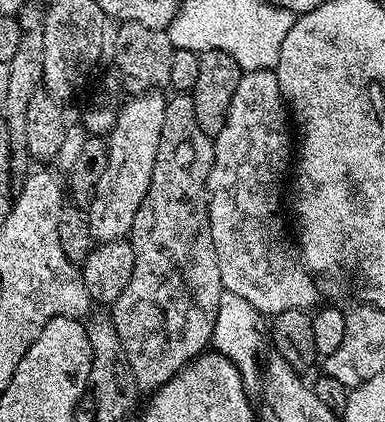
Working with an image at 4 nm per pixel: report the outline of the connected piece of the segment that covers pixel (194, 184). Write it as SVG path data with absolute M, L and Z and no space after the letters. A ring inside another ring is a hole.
M175 93L167 99L165 105L165 125L161 129L161 145L157 145L157 161L153 161L153 177L149 181L149 193L145 193L145 201L137 209L137 217L133 217L131 234L129 236L133 245L133 277L129 277L129 285L115 303L110 304L109 314L113 325L117 325L117 337L121 337L121 345L125 349L125 357L129 361L131 376L135 378L135 386L143 393L154 393L178 375L188 363L208 350L211 338L217 325L221 297L225 294L221 281L221 265L217 265L217 249L213 249L213 233L209 225L209 201L207 200L207 182L209 169L213 169L215 145L212 136L201 130L197 122L197 109L193 109L190 94Z

